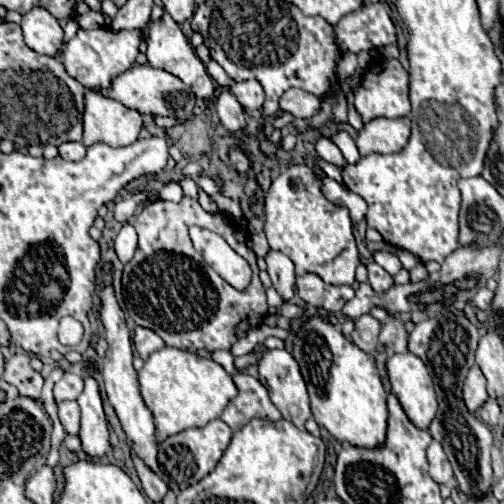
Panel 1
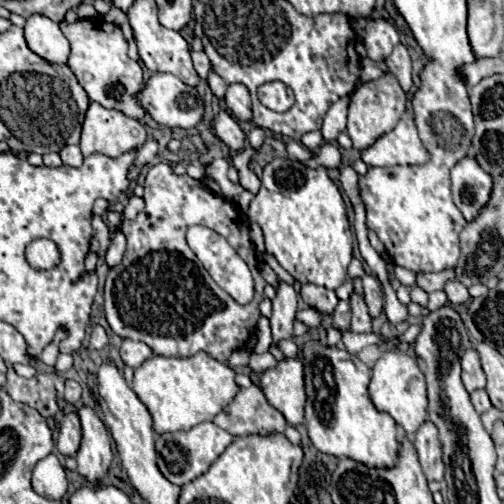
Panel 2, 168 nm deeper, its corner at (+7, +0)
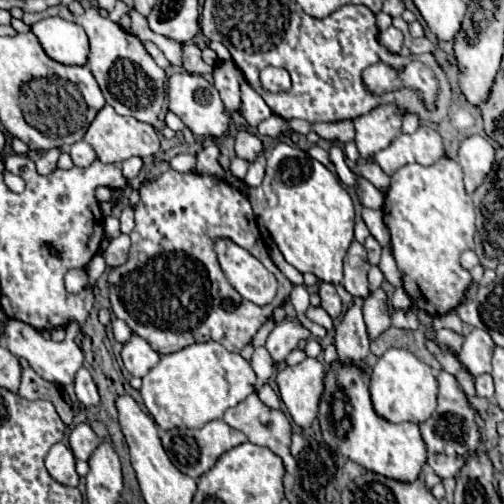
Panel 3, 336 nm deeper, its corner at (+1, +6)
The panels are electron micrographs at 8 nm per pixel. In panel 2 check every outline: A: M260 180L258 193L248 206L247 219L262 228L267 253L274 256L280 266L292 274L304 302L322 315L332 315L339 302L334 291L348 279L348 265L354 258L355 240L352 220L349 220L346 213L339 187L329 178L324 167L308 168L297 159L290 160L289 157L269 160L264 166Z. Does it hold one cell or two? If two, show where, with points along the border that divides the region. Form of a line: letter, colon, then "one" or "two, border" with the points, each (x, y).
A: two, border (299, 286), (303, 283), (315, 283), (333, 291)

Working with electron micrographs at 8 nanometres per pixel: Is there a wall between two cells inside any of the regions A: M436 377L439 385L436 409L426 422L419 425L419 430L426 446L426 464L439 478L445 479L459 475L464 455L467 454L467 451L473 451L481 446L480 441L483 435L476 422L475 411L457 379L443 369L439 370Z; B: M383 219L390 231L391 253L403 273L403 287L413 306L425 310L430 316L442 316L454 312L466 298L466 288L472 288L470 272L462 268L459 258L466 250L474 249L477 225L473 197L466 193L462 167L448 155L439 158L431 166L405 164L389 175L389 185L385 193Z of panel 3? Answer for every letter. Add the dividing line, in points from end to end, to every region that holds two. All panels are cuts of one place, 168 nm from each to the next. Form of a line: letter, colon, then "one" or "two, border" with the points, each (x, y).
A: one
B: one

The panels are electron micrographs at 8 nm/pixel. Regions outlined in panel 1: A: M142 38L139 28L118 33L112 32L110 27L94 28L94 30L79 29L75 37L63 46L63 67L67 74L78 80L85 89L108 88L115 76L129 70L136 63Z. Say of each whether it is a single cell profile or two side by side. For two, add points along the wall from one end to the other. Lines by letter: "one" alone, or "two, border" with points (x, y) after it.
A: one

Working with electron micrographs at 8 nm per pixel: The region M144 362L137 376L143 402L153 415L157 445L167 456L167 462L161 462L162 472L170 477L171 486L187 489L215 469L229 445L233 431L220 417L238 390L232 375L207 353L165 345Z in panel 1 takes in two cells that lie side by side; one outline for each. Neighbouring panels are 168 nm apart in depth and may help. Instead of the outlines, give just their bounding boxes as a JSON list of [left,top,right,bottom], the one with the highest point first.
[[137,345,238,447],[160,419,233,489]]

